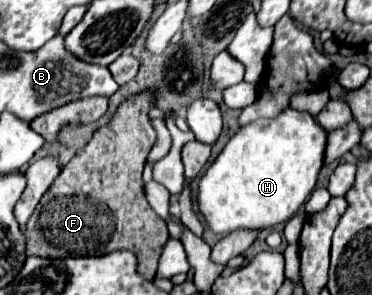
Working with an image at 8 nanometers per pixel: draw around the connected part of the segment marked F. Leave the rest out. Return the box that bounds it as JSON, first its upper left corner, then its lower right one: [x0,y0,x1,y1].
[26,89,170,279]

